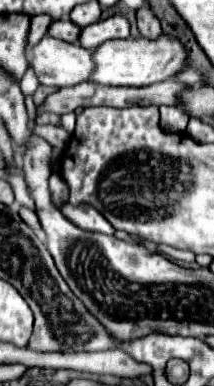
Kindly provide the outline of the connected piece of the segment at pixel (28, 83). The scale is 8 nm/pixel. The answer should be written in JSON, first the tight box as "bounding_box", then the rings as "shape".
{"bounding_box":[21,68,39,96],"shape":[[[29,68],[29,70],[25,72],[25,76],[21,78],[21,90],[23,90],[23,94],[25,94],[25,96],[33,96],[37,88],[39,88],[39,82],[37,82],[37,78],[35,78],[33,70]]]}

